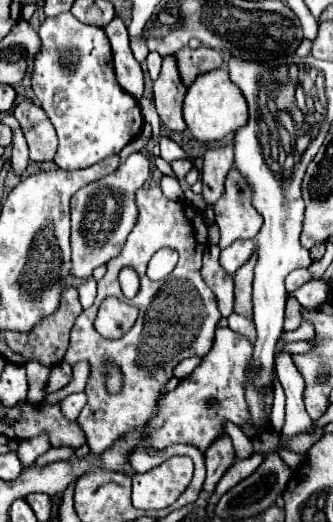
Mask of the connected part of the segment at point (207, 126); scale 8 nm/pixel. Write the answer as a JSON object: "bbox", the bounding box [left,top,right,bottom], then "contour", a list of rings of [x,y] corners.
{"bbox":[183,69,247,141],"contour":[[[215,69],[197,75],[197,79],[187,89],[183,101],[183,119],[197,141],[219,141],[247,123],[247,101],[243,101],[239,89],[231,85],[227,71]]]}

